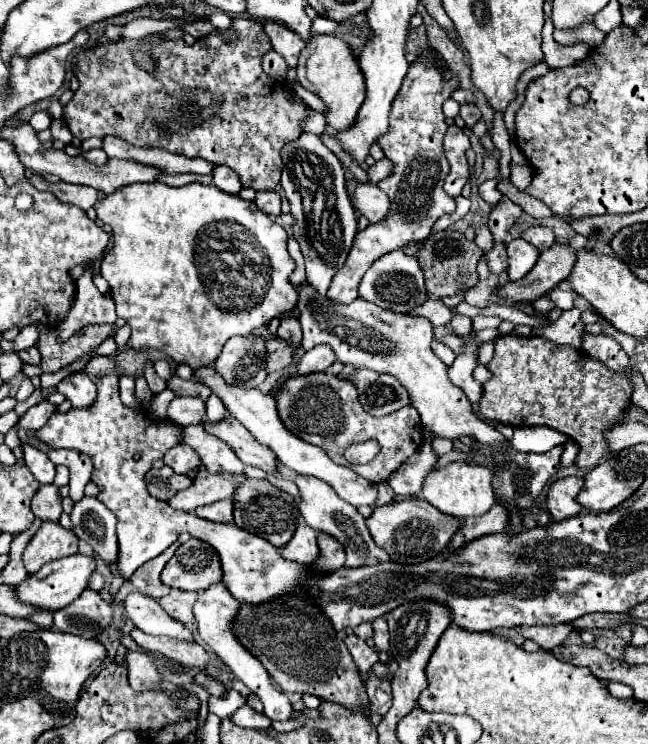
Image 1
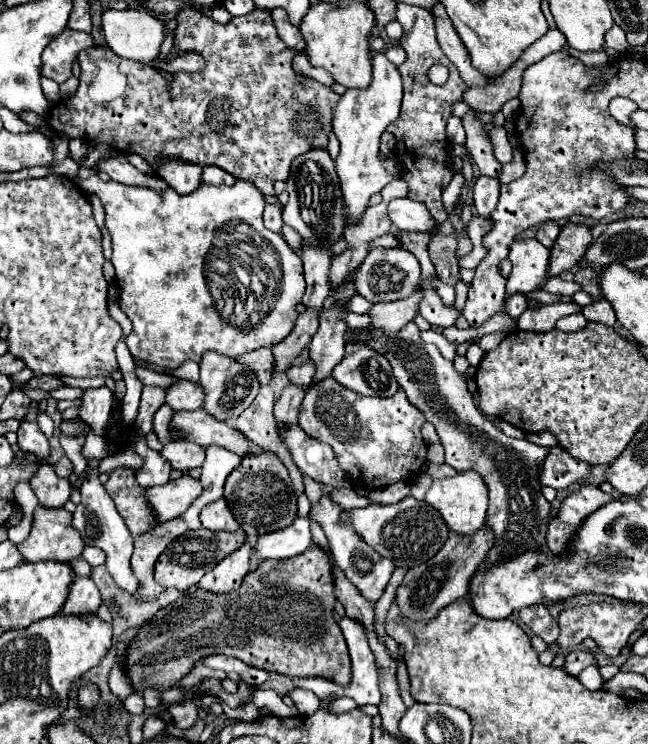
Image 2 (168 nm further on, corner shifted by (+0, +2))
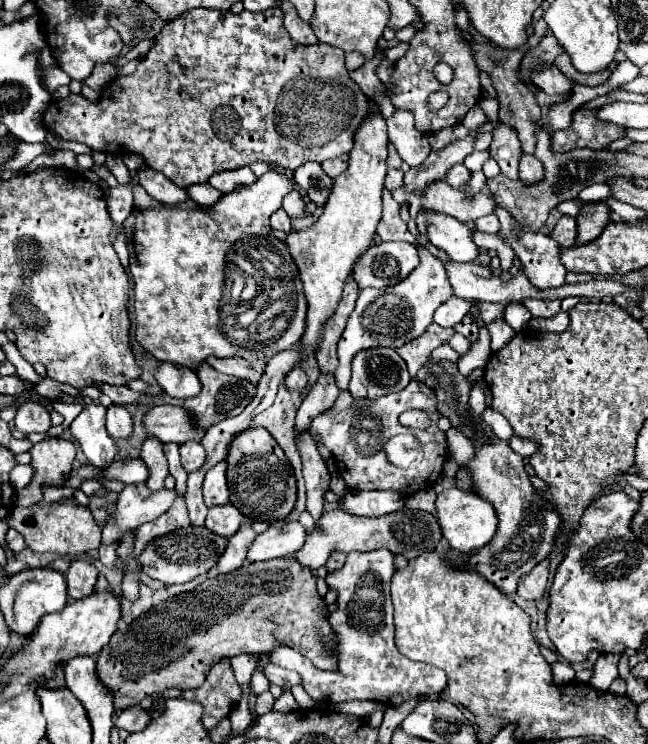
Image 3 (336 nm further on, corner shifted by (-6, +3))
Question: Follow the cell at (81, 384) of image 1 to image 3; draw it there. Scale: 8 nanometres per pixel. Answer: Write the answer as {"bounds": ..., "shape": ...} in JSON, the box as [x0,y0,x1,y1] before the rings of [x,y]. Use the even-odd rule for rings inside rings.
{"bounds":[106,406,134,440],"shape":[[[110,406],[108,408],[108,414],[106,414],[106,430],[112,438],[122,438],[122,440],[128,440],[134,432],[134,426],[132,426],[132,418],[128,414],[126,408],[122,406]]]}

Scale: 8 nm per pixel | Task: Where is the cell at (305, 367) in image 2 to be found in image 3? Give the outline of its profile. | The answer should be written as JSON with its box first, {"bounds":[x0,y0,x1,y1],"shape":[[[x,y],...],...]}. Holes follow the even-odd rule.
{"bounds":[284,366,308,390],"shape":[[[294,366],[284,378],[284,384],[286,384],[288,390],[304,390],[306,382],[308,382],[308,378],[306,378],[306,374],[300,366]]]}

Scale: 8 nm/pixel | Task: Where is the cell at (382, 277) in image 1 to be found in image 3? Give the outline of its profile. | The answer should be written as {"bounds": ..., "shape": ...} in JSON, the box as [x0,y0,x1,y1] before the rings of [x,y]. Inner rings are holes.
{"bounds":[352,242,418,288],"shape":[[[382,242],[370,248],[354,266],[352,278],[358,288],[388,288],[402,282],[416,266],[418,250],[408,242]]]}

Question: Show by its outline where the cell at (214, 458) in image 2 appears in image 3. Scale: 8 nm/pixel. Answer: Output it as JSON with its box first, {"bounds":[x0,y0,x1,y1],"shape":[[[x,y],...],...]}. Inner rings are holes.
{"bounds":[202,460,230,508],"shape":[[[226,460],[222,464],[216,464],[210,472],[206,472],[202,482],[202,494],[204,494],[204,504],[208,508],[230,502],[230,492],[226,486]]]}

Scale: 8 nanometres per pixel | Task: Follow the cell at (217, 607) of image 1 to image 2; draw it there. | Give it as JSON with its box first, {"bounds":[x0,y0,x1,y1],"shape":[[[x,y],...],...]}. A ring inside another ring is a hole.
{"bounds":[198,543,252,595],"shape":[[[244,543],[236,553],[232,553],[228,559],[220,561],[220,565],[208,571],[200,579],[198,589],[206,589],[216,595],[236,591],[242,585],[246,573],[250,571],[250,553],[252,553],[252,545]]]}

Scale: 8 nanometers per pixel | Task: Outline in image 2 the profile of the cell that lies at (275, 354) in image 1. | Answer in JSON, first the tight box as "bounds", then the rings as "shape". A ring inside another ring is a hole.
{"bounds":[238,347,276,385],"shape":[[[260,347],[260,349],[256,349],[256,351],[244,353],[238,361],[244,363],[244,365],[248,365],[250,369],[254,369],[256,375],[258,375],[258,381],[260,381],[262,385],[270,383],[270,379],[272,379],[272,375],[274,375],[274,365],[276,365],[276,359],[274,359],[270,347]]]}

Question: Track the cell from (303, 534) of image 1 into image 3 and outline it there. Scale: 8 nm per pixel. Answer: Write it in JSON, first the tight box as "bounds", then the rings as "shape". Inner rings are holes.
{"bounds":[246,522,306,562],"shape":[[[286,522],[284,526],[270,526],[258,534],[246,552],[246,562],[272,560],[292,556],[306,542],[306,530],[300,522]]]}

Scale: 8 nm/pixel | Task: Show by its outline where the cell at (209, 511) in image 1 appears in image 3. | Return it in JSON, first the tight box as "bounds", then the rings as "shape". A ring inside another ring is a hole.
{"bounds":[206,504,244,538],"shape":[[[224,504],[220,508],[212,508],[206,516],[206,528],[222,538],[230,538],[236,528],[242,524],[244,516],[232,506],[232,504]]]}

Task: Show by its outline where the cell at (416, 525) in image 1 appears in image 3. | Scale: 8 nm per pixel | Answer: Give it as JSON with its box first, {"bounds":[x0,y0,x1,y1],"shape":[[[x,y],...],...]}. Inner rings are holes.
{"bounds":[292,508,442,570],"shape":[[[342,508],[324,512],[322,518],[318,520],[318,528],[308,532],[306,544],[292,554],[294,560],[298,560],[302,566],[310,570],[318,570],[326,560],[330,558],[332,552],[372,552],[378,548],[388,548],[394,554],[402,554],[408,560],[414,556],[420,556],[424,552],[436,550],[442,542],[442,534],[438,532],[438,520],[436,516],[428,512],[418,512],[418,510],[398,510],[386,516],[378,518],[358,518],[358,516],[346,516]]]}

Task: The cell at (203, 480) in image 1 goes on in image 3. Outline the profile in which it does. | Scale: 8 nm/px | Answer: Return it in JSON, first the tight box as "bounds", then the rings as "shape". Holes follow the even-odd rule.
{"bounds":[102,484,176,544],"shape":[[[128,484],[116,498],[114,512],[102,526],[102,544],[118,542],[126,530],[134,530],[144,522],[156,520],[174,502],[176,490],[150,492],[144,484]]]}

